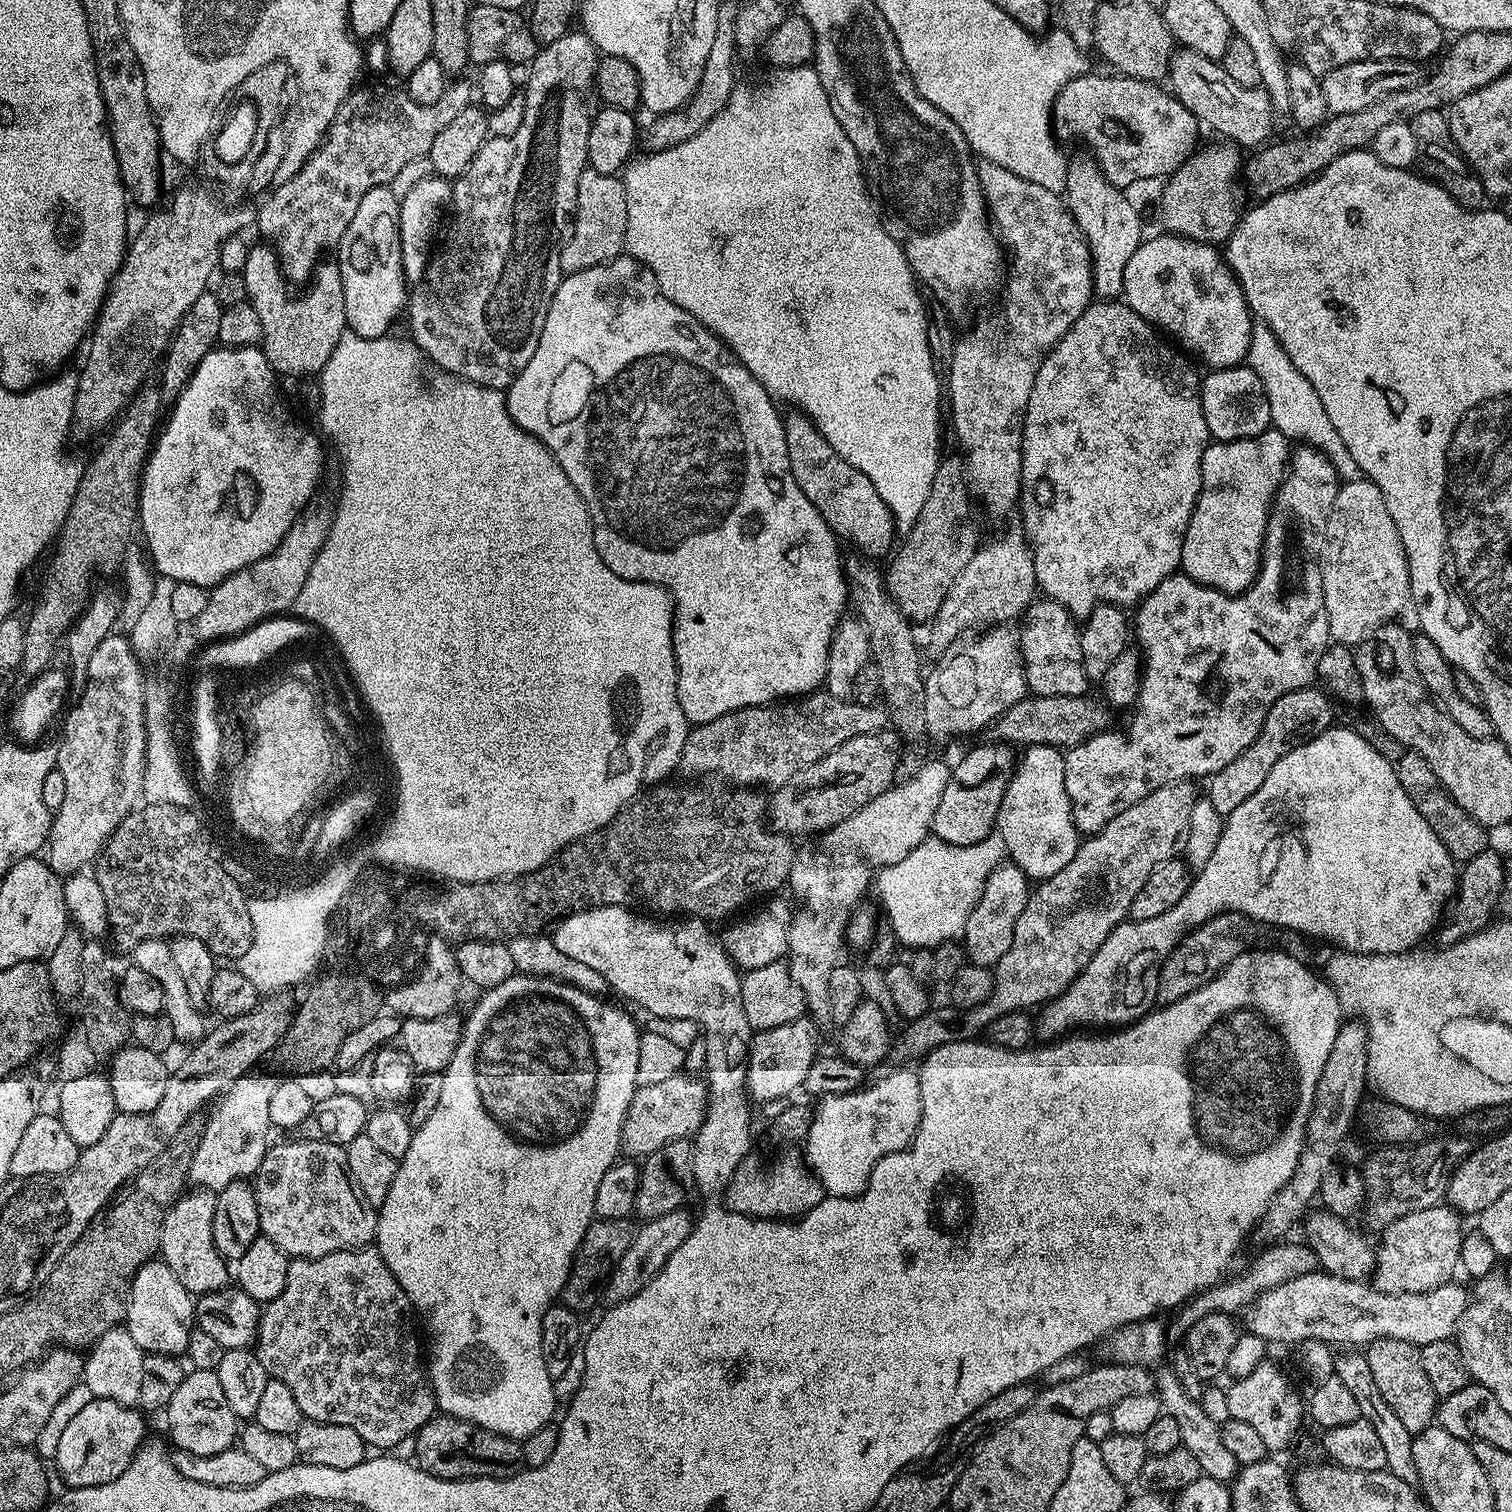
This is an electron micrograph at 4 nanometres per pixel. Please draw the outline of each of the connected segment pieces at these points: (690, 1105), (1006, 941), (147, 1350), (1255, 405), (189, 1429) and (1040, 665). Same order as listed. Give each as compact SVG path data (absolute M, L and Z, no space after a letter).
M677 1074L666 1078L666 1082L639 1085L622 1126L621 1149L643 1158L666 1146L666 1142L695 1137L708 1108L708 1085L703 1079L698 1079L692 1074Z
M1011 862L999 864L990 874L984 893L978 898L974 910L962 933L964 955L967 963L992 968L1008 950L1014 939L1014 926L1026 908L1030 895L1030 881L1018 865Z
M153 1258L134 1274L128 1295L126 1327L130 1338L138 1342L145 1354L154 1356L175 1356L188 1351L188 1339L196 1318L196 1305L191 1292L178 1282L174 1270L164 1264L163 1259Z
M1217 368L1207 374L1200 381L1200 401L1208 435L1213 441L1245 440L1270 427L1270 402L1266 402L1266 390L1262 390L1262 382L1258 382L1258 374L1252 368Z
M192 1370L187 1373L178 1386L174 1398L170 1398L166 1409L168 1432L172 1435L175 1447L181 1452L195 1456L218 1454L233 1447L238 1440L238 1421L226 1394L222 1394L222 1385L218 1383L218 1374L210 1370Z
M1036 598L1025 610L1022 623L1024 629L1019 629L1018 639L1029 693L1033 696L1085 695L1090 681L1082 662L1080 628L1073 616L1058 602Z

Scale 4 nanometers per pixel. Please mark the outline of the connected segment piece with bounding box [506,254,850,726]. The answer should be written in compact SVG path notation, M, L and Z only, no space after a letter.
M621 254L609 264L565 275L548 307L546 322L538 338L538 350L534 350L534 358L526 362L524 369L508 385L506 399L512 421L534 438L544 441L558 466L566 470L566 478L570 478L582 502L586 502L592 519L594 546L604 559L604 565L615 576L657 584L671 594L676 693L689 725L714 722L714 718L722 718L739 708L755 708L781 698L799 698L823 685L832 635L840 621L845 619L844 607L847 609L850 604L838 537L829 530L810 498L802 494L790 470L787 448L768 448L768 420L775 418L777 408L768 391L750 374L750 370L737 362L724 341L702 326L694 314L682 310L682 306L674 306L674 302L660 292L654 274L645 264Z

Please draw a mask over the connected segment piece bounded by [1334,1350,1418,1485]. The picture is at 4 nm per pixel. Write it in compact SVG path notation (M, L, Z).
M1360 1350L1345 1352L1348 1352L1345 1356L1340 1354L1335 1357L1335 1376L1342 1378L1342 1383L1354 1393L1362 1419L1370 1422L1370 1426L1374 1426L1386 1454L1387 1471L1402 1478L1402 1482L1415 1485L1418 1481L1418 1470L1414 1466L1413 1433L1408 1432L1406 1426L1402 1426L1402 1422L1398 1419L1398 1414L1394 1414L1390 1406L1386 1406L1386 1398L1382 1398L1381 1392L1378 1391L1378 1386L1374 1382L1374 1374L1370 1374L1370 1362L1367 1355Z

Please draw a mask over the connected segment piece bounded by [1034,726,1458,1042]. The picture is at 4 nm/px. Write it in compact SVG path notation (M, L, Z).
M1333 726L1327 728L1322 734L1318 734L1313 740L1308 740L1302 746L1290 750L1286 758L1278 758L1278 762L1271 768L1266 782L1226 817L1224 829L1218 838L1218 846L1214 846L1214 854L1204 864L1199 865L1197 874L1189 883L1186 894L1182 894L1182 902L1170 906L1166 914L1158 914L1158 918L1149 920L1125 919L1117 925L1112 933L1098 947L1097 952L1089 960L1089 964L1082 969L1077 978L1069 985L1059 997L1049 1000L1039 1009L1040 1017L1034 1020L1034 1032L1041 1041L1051 1042L1057 1038L1069 1035L1070 1030L1088 1030L1091 1024L1108 1024L1109 1029L1115 1030L1121 1026L1133 1024L1143 1016L1153 1011L1156 1004L1156 991L1158 990L1158 978L1160 968L1168 960L1168 956L1179 946L1181 940L1193 932L1195 928L1201 928L1211 916L1217 916L1220 912L1240 912L1253 922L1264 924L1277 924L1280 928L1289 928L1292 932L1301 932L1304 936L1317 936L1320 940L1329 940L1339 946L1345 952L1358 952L1362 956L1393 956L1399 952L1410 952L1417 947L1419 940L1424 940L1428 935L1437 931L1442 920L1442 913L1447 909L1455 891L1458 875L1457 861L1442 846L1438 834L1430 830L1430 822L1414 810L1414 802L1406 798L1406 790L1402 790L1402 782L1398 782L1398 774L1393 761L1382 758L1366 738L1362 738L1351 727L1339 728Z

